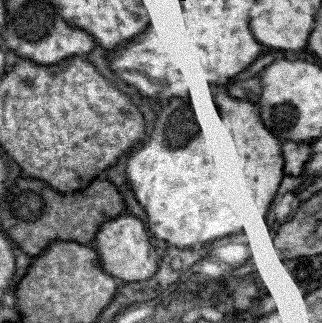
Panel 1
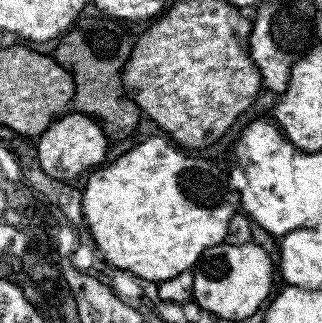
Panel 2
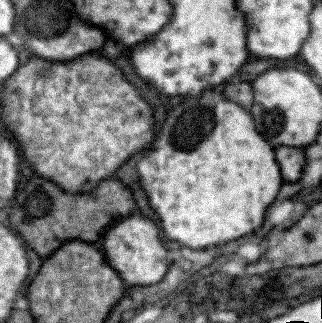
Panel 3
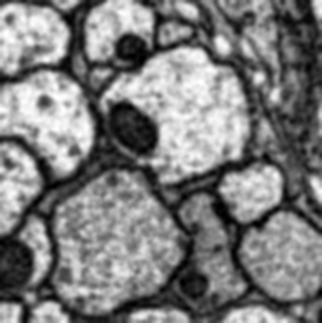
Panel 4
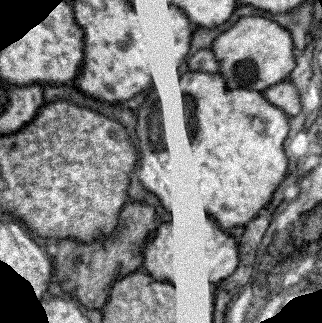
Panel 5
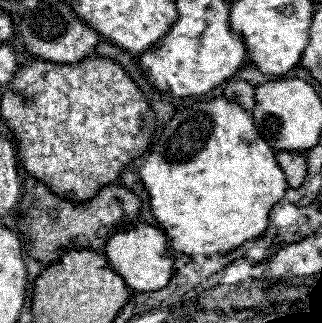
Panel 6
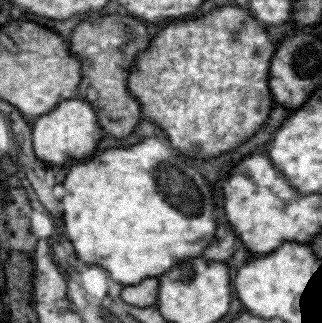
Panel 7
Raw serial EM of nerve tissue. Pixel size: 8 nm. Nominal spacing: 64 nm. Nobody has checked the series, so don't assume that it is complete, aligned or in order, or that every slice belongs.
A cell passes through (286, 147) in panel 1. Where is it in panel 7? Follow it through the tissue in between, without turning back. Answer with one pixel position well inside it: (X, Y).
(144, 295)

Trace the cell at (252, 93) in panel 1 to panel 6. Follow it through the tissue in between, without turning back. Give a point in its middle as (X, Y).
(241, 92)

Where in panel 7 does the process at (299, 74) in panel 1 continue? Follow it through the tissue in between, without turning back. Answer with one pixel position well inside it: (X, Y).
(196, 293)

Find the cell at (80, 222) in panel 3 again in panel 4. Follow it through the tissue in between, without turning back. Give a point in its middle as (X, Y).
(210, 279)

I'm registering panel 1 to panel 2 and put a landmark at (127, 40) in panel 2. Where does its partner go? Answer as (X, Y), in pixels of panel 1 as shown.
(27, 183)

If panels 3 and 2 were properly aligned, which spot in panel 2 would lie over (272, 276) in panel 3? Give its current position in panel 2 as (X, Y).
(61, 286)

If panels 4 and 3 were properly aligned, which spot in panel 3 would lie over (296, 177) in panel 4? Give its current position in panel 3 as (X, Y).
(155, 297)

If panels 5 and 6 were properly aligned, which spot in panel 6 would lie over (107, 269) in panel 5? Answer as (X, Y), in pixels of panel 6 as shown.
(68, 230)

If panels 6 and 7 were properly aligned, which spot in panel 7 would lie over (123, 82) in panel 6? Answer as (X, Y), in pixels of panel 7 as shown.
(244, 131)

